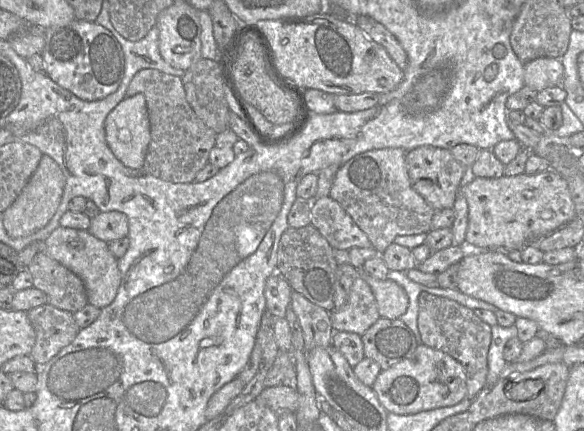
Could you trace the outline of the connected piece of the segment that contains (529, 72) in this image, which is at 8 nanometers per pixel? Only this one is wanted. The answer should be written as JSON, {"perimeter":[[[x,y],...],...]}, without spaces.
{"perimeter":[[[536,58],[524,65],[524,84],[536,92],[561,86],[564,67],[559,59]]]}

